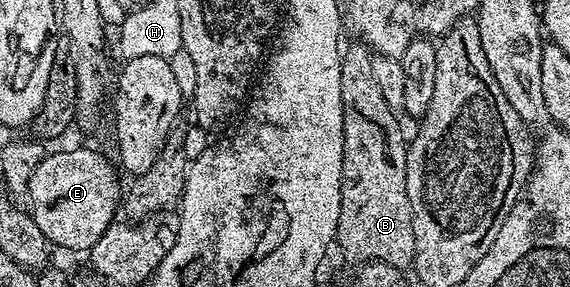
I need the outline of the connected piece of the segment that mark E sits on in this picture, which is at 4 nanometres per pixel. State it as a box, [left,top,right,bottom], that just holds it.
[27,149,122,251]

